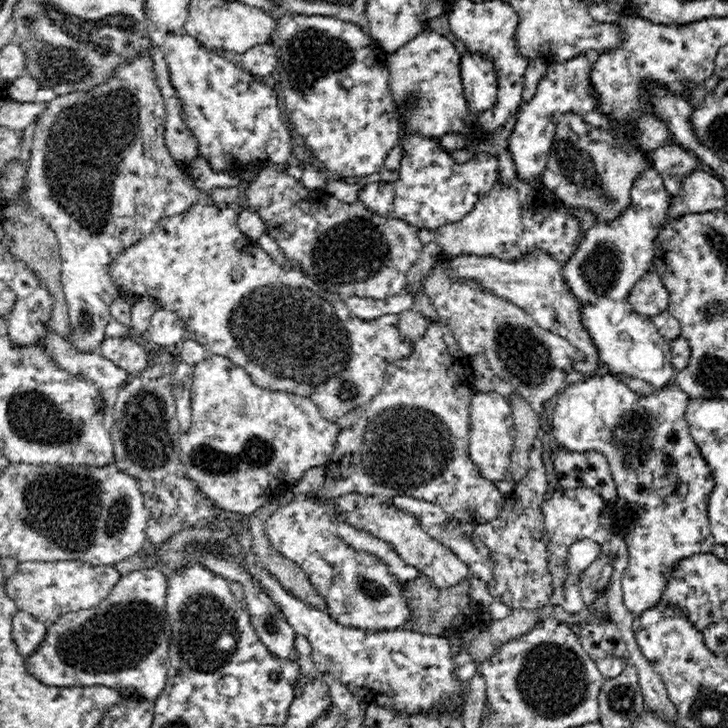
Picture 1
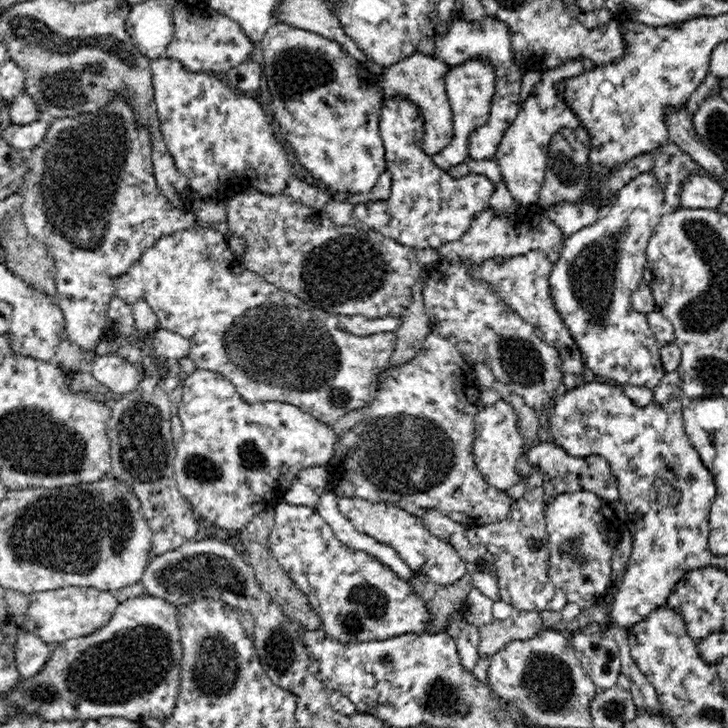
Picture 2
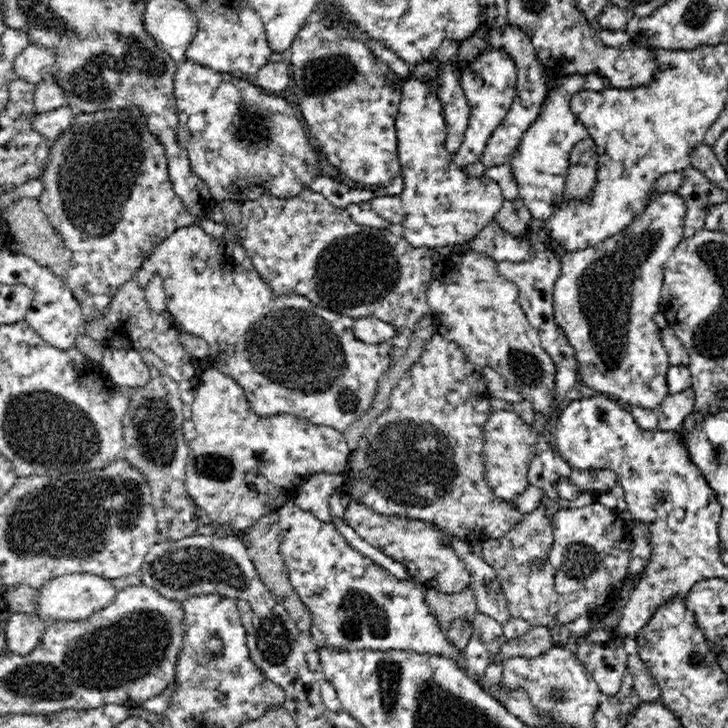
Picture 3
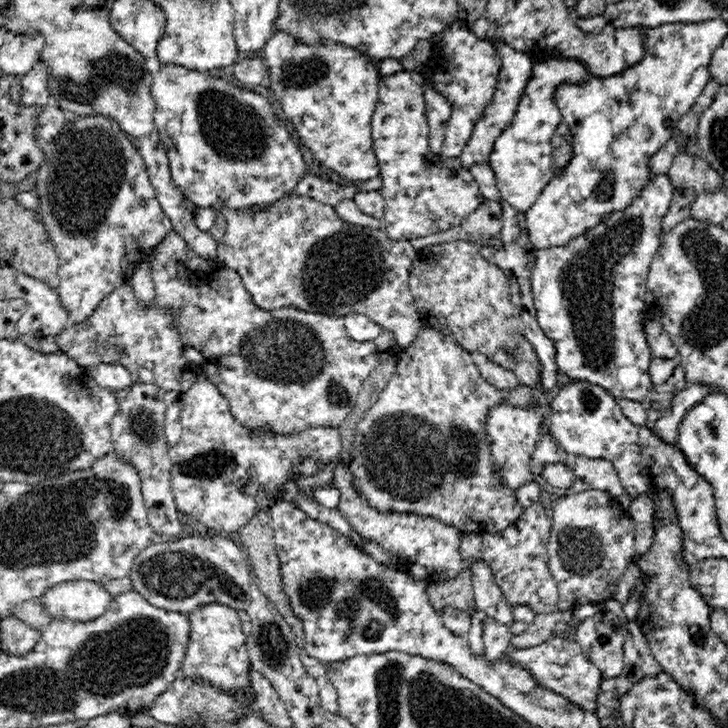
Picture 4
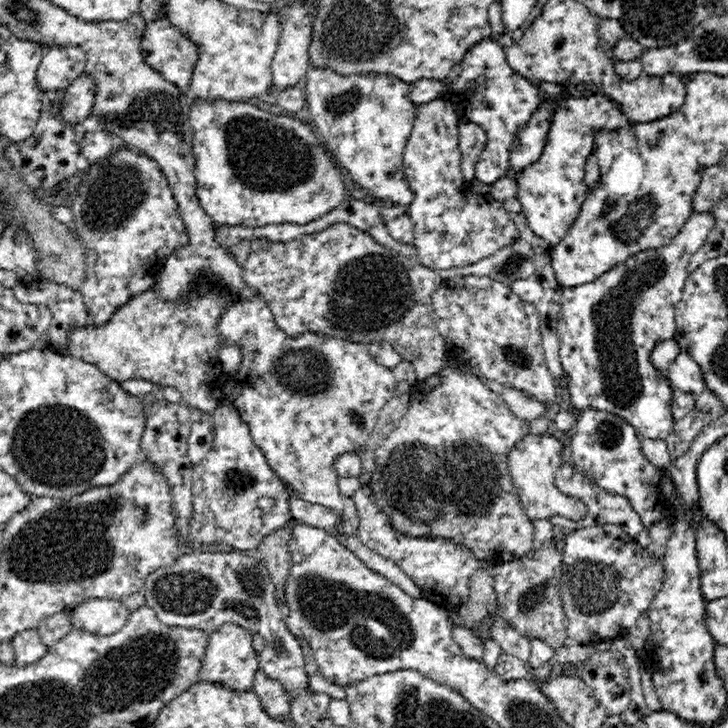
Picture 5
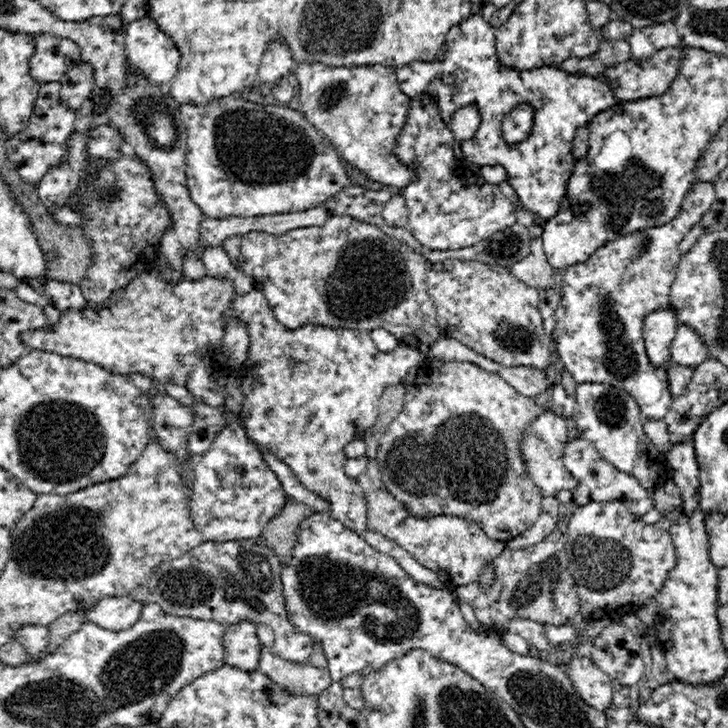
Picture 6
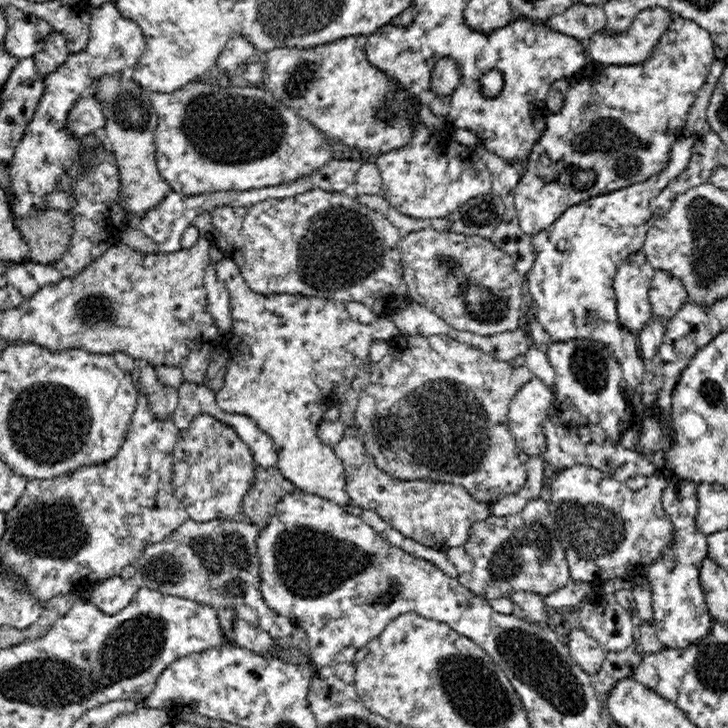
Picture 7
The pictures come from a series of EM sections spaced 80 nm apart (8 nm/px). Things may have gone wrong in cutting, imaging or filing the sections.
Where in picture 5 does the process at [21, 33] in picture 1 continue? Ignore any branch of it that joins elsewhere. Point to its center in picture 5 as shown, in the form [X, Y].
[134, 102]

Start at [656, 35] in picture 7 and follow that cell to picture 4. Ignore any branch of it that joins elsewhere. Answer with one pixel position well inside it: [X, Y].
[526, 11]

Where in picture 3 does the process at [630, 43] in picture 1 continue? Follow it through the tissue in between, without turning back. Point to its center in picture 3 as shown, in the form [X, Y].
[641, 133]

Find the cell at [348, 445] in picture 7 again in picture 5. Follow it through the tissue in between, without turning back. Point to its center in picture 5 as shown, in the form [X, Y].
[444, 569]

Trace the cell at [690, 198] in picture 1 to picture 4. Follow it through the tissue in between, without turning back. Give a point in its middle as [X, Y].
[715, 208]

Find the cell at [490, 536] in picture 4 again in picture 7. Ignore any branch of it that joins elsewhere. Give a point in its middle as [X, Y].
[522, 553]

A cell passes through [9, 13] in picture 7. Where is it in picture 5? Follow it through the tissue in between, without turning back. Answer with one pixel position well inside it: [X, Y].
[60, 67]

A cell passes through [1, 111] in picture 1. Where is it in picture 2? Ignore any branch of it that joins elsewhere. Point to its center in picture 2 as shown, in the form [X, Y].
[26, 137]

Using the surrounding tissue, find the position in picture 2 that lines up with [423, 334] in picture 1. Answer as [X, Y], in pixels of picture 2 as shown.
[422, 348]

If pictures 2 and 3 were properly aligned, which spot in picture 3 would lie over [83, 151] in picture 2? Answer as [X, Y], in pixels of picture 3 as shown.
[99, 143]

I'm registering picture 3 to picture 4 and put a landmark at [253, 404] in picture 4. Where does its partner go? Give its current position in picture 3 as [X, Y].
[264, 402]

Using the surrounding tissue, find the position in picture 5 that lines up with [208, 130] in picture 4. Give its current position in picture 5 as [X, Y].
[242, 154]

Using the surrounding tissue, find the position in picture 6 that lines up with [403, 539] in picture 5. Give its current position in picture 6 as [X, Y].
[409, 523]

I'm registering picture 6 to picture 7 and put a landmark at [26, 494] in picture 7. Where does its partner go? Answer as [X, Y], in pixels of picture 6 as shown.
[35, 510]

